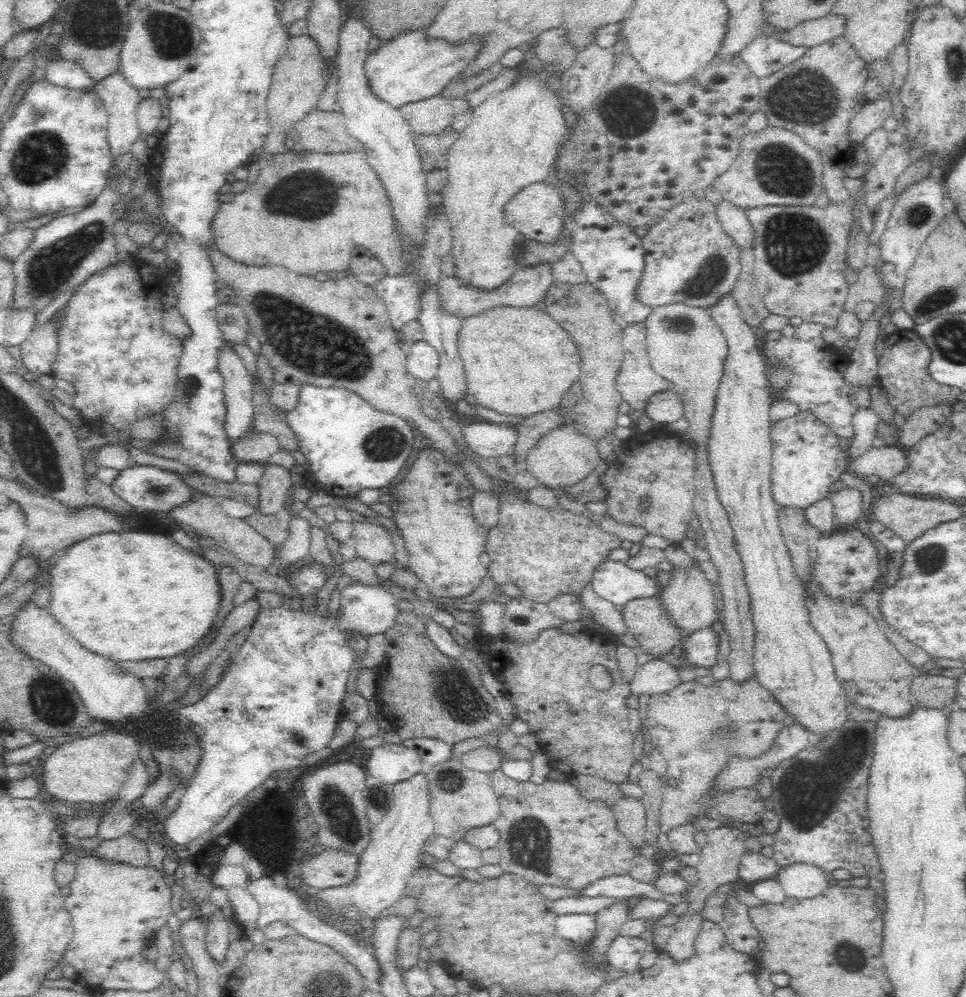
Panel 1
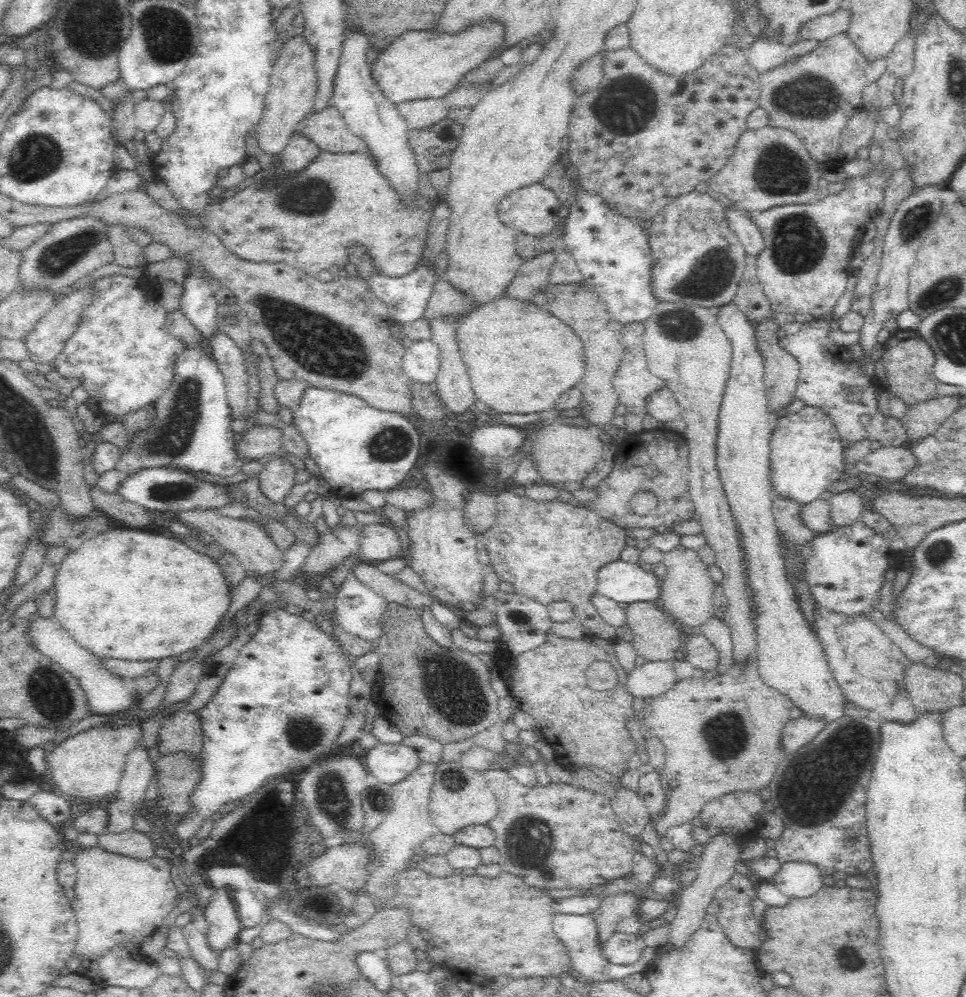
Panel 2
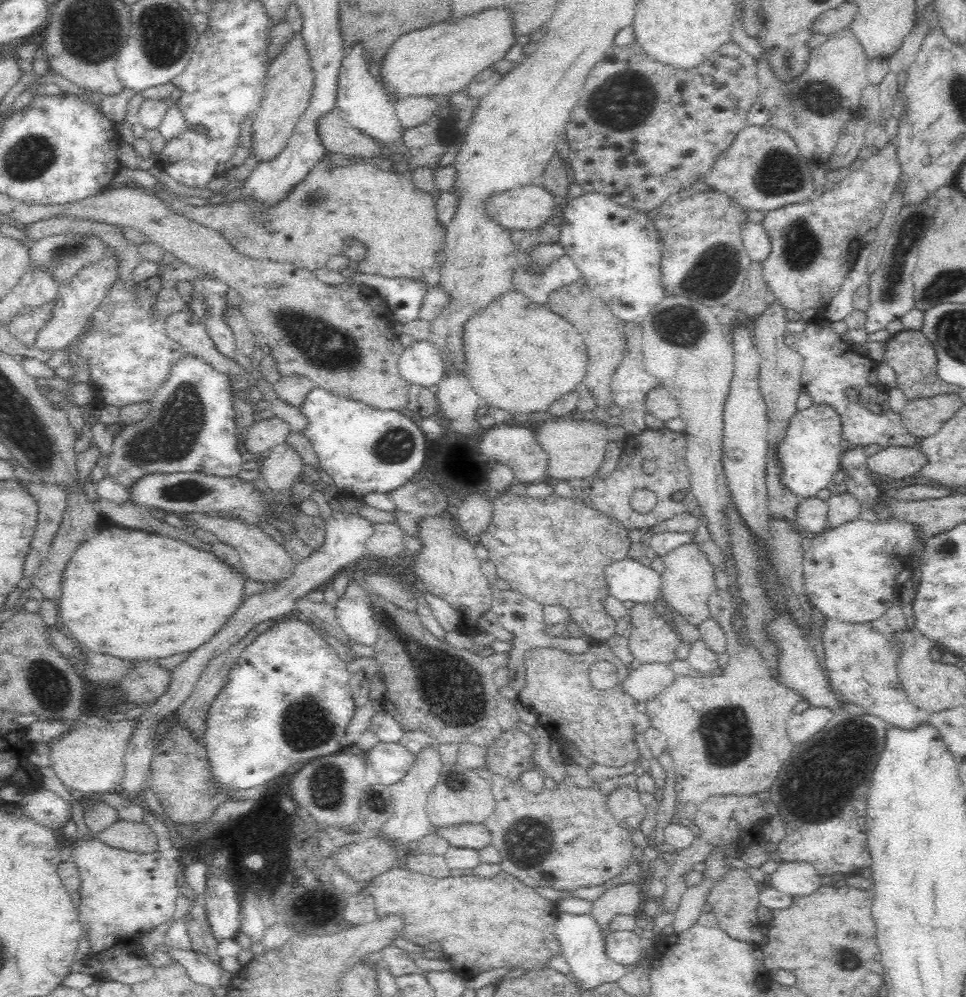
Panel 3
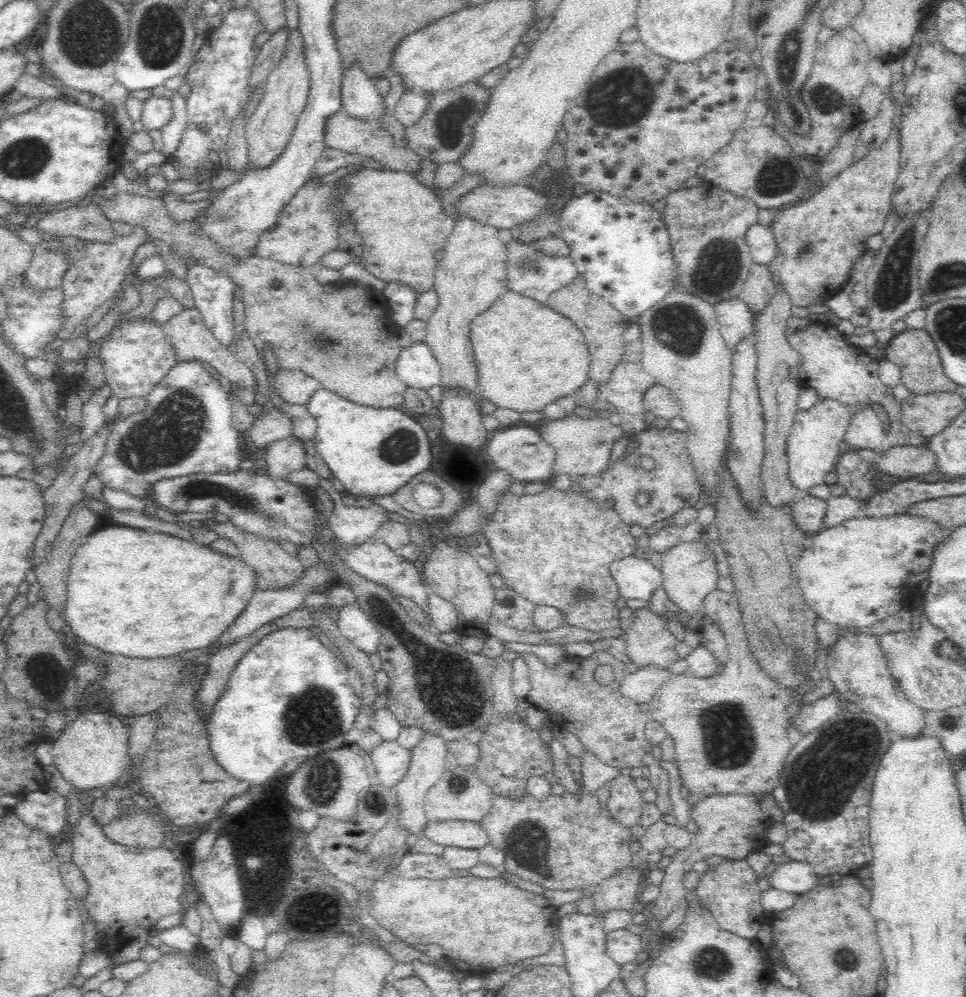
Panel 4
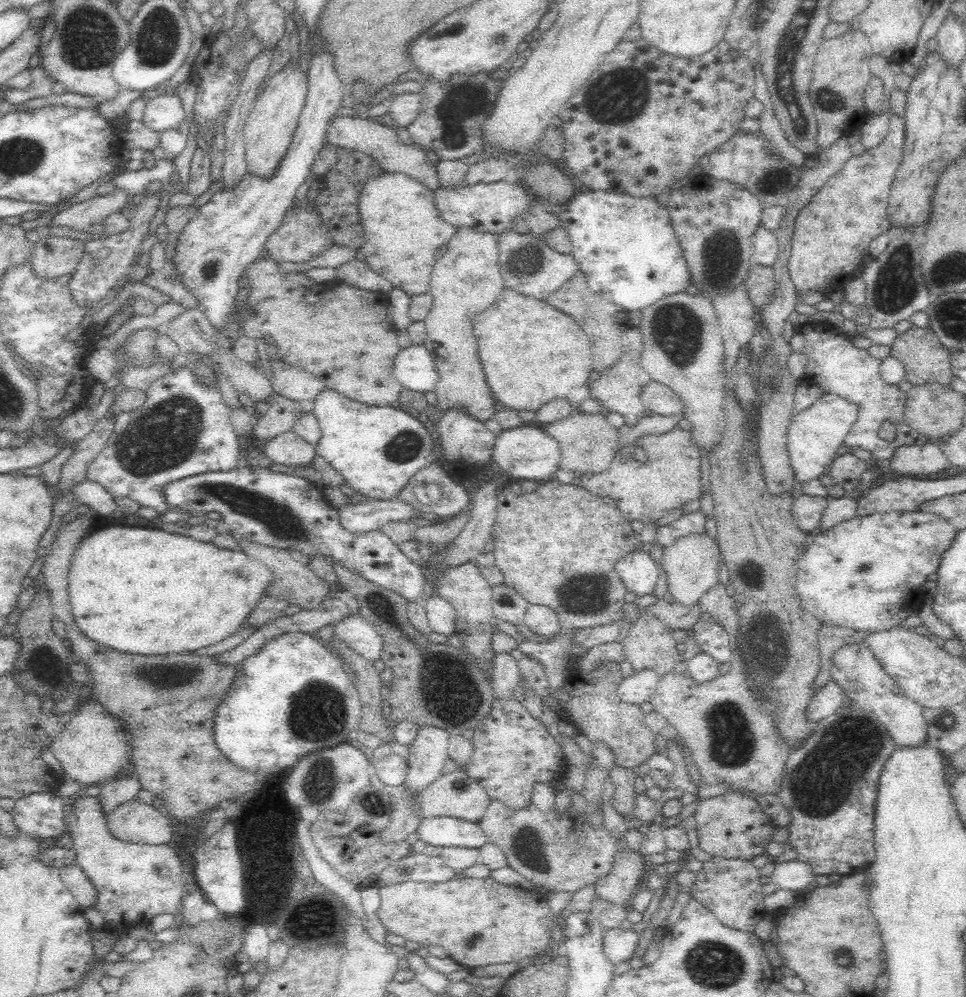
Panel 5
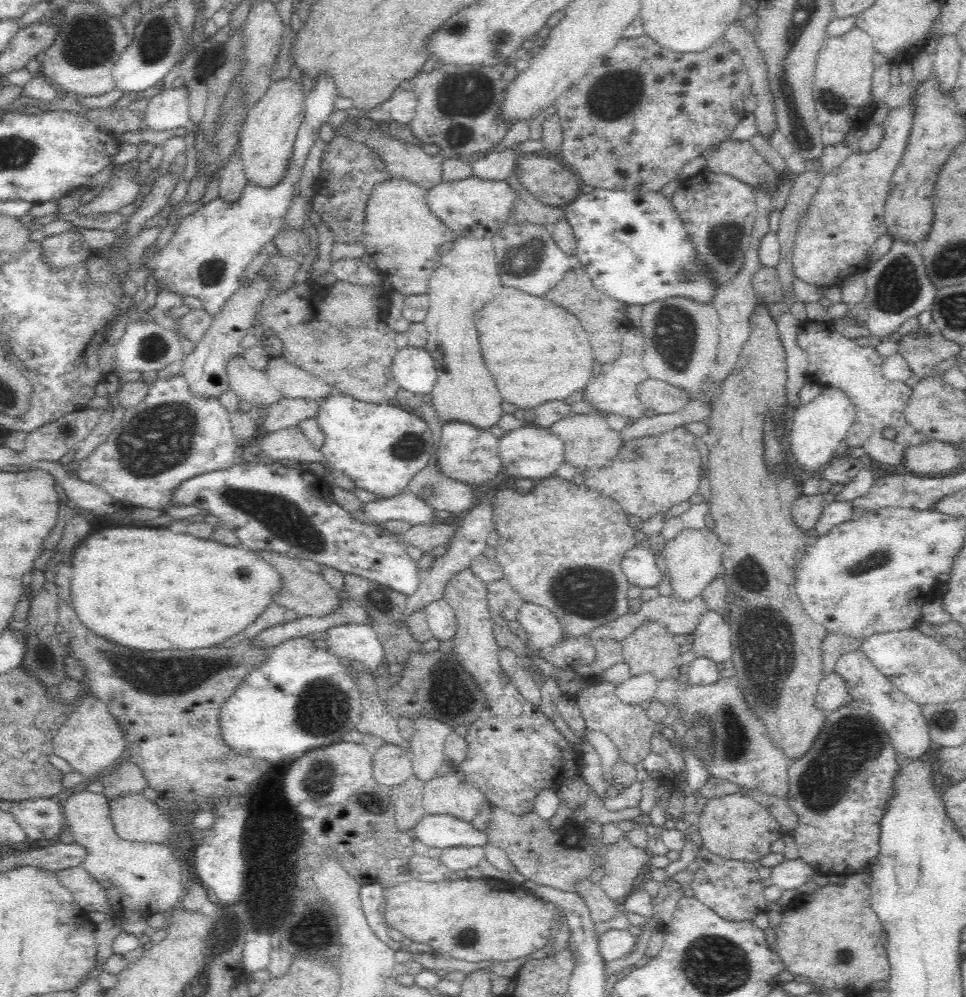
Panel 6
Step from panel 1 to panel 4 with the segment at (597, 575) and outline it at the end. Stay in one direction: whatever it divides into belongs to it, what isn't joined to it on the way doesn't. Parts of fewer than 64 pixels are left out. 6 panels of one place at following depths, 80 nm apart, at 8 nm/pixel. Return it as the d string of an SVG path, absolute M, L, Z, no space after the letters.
M632 555L610 564L609 572L618 588L620 598L625 599L625 601L636 599L648 602L653 598L654 593L659 590L663 582L661 570L654 568L649 560L634 558Z

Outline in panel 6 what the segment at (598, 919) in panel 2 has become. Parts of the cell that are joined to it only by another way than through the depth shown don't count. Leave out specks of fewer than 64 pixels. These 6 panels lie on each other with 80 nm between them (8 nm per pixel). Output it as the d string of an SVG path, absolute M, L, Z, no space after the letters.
M624 837L610 845L605 871L597 884L612 900L627 898L638 874L650 868L649 858L650 855L645 850L635 848Z

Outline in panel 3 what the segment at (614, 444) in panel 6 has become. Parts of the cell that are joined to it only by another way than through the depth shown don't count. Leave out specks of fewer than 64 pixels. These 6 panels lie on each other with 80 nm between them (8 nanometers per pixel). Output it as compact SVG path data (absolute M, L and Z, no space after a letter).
M570 419L564 422L542 422L535 437L540 449L546 453L545 481L556 483L563 480L576 485L586 477L592 477L604 458L606 444L625 441L627 435L628 432L621 424L614 426L594 420L574 422Z

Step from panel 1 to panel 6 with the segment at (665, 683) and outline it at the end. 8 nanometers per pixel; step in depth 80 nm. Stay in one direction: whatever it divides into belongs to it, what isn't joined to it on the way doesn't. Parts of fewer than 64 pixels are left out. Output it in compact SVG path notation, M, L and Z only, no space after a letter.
M644 672L638 676L632 675L628 680L616 685L617 701L626 705L640 705L643 702L650 702L654 697L658 681L652 672Z

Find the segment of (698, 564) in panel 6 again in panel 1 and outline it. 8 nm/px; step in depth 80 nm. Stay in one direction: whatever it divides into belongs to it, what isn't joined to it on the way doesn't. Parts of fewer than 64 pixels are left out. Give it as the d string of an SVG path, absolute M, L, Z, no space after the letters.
M670 543L663 551L666 553L666 559L672 562L676 570L671 574L671 582L662 590L662 597L659 598L662 607L666 609L669 618L684 635L710 627L719 615L713 584L698 568L694 567L694 558L684 552L679 543Z

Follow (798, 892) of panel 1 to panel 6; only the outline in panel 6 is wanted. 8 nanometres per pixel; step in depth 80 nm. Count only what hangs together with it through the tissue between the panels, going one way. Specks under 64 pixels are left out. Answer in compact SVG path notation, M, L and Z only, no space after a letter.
M784 859L771 868L770 880L772 885L778 886L781 890L799 889L812 880L816 869L802 859L787 860Z

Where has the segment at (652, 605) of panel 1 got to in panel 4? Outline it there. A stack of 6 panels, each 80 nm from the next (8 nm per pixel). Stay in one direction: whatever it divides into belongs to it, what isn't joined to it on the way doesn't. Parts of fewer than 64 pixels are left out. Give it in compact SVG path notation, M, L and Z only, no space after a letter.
M638 608L633 610L635 623L630 626L630 630L625 632L626 652L630 661L639 667L655 664L660 668L668 668L677 658L674 648L678 644L675 636L668 630L667 622L662 617L648 608Z

